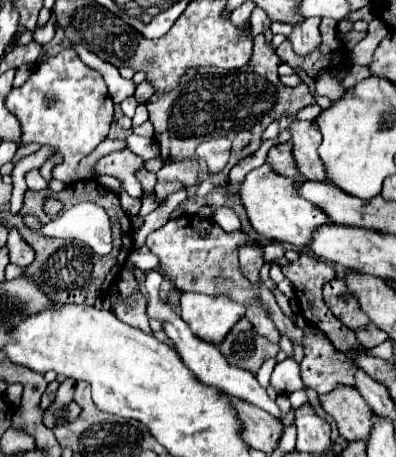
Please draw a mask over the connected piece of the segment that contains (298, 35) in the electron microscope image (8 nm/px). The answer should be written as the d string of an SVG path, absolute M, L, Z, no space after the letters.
M314 17L314 19L306 19L302 25L296 25L292 35L288 37L290 43L292 43L292 49L296 55L300 57L306 57L310 53L314 53L320 43L322 43L322 37L320 37L320 19Z

